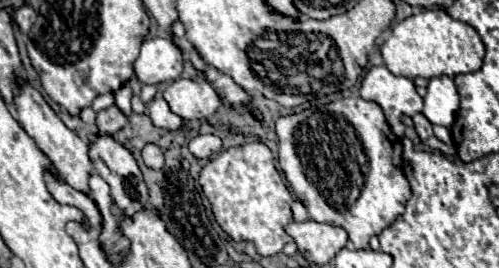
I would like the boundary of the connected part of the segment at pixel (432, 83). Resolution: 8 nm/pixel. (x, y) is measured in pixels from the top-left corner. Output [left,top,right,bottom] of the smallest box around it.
[423,76,459,128]

